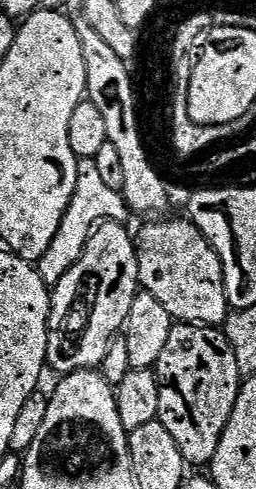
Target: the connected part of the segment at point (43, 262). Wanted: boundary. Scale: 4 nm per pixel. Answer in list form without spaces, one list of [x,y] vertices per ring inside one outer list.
[[[92,157],[81,158],[72,203],[68,203],[68,211],[64,211],[64,219],[60,223],[60,231],[56,231],[56,239],[52,239],[48,251],[44,251],[44,255],[36,263],[40,279],[44,279],[47,287],[58,285],[60,279],[64,279],[66,272],[80,259],[91,233],[103,221],[126,223],[129,222],[129,217],[132,217],[132,210],[121,192],[105,185]]]

